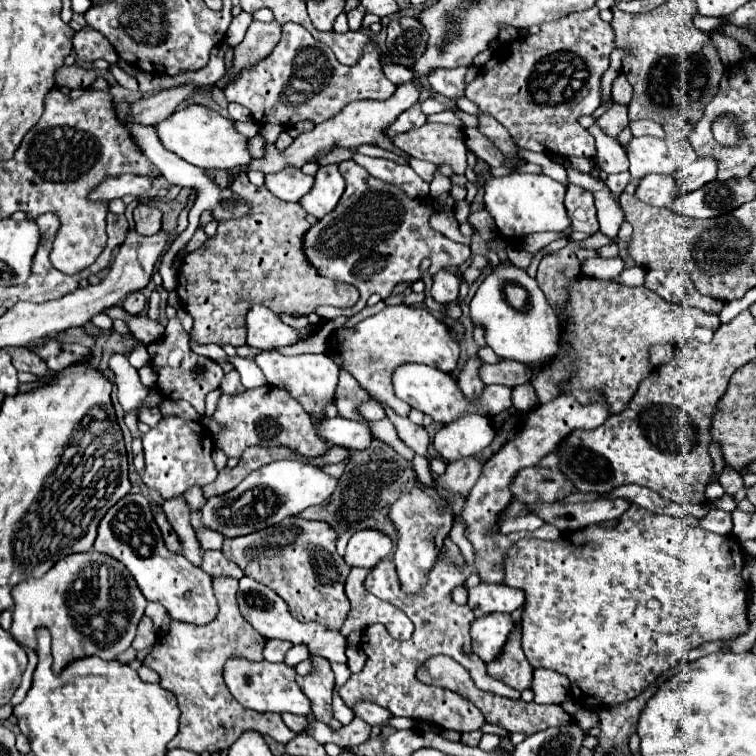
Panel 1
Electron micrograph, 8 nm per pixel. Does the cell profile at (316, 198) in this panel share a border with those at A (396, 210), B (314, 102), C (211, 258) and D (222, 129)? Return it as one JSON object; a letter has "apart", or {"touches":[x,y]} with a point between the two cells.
{"A":{"touches":[340,196]},"B":"apart","C":{"touches":[303,208]},"D":"apart"}

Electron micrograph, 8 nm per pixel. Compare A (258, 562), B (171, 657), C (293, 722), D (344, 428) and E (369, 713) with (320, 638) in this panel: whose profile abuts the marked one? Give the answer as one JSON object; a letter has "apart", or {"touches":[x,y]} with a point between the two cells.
{"A":{"touches":[288,604]},"B":{"touches":[244,617]},"C":"apart","D":"apart","E":"apart"}

